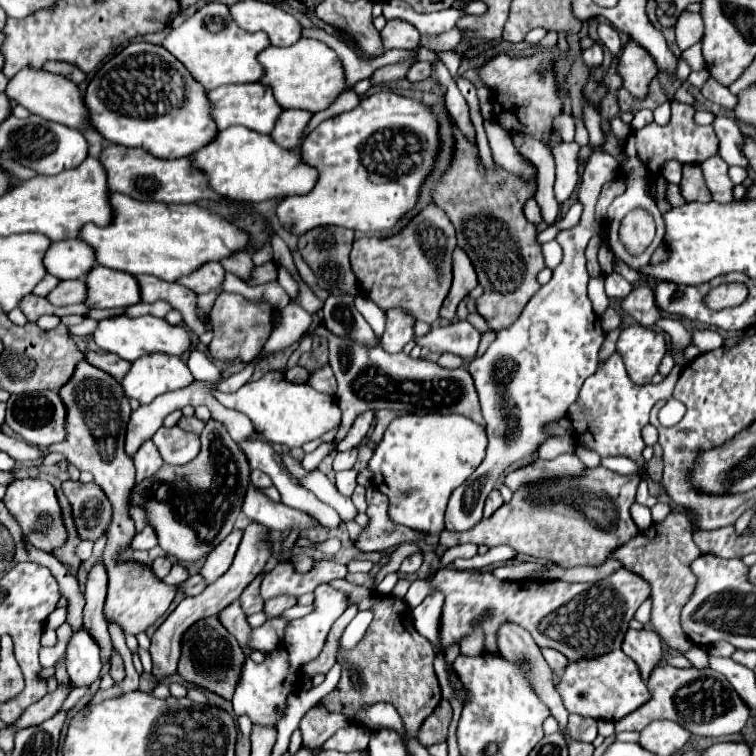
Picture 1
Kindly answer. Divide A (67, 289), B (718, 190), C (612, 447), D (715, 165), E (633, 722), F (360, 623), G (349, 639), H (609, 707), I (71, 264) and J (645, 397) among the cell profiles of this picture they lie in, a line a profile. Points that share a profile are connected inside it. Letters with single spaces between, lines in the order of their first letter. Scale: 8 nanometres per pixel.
A
B D
C J
E
F G
H
I

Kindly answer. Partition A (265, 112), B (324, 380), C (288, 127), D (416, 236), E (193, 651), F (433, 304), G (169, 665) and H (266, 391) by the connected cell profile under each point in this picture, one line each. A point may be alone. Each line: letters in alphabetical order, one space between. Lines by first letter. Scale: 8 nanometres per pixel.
A
B
C
D F
E
G
H

